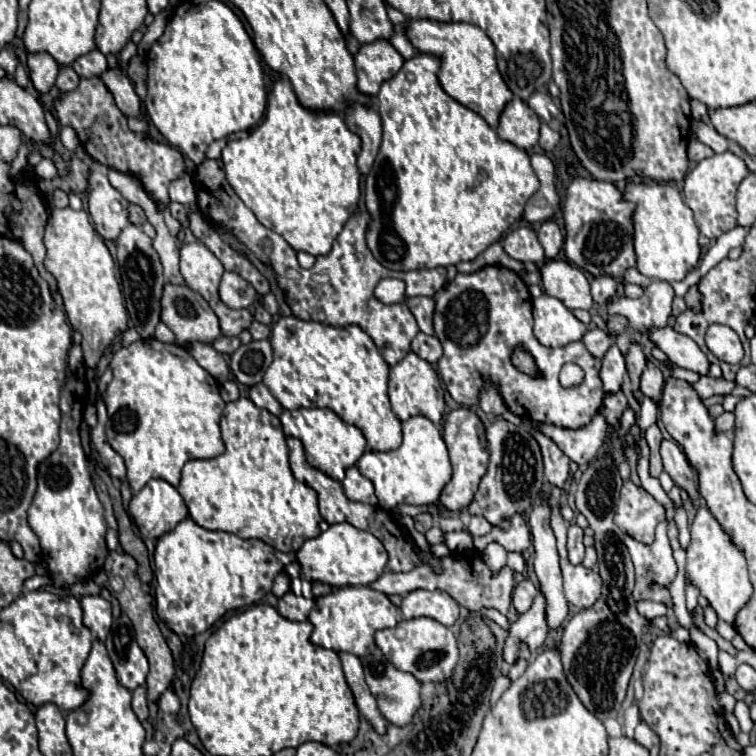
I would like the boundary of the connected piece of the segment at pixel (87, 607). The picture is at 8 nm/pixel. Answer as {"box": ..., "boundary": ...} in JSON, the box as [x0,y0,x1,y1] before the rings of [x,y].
{"box":[80,596,112,640],"boundary":[[[84,596],[80,598],[82,610],[84,610],[84,624],[100,638],[104,640],[110,624],[112,624],[112,606],[108,600],[104,600],[102,596]]]}

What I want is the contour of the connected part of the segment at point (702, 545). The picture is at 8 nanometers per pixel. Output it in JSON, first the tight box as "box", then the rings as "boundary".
{"box":[686,506,752,626],"boundary":[[[702,506],[696,512],[696,518],[690,526],[690,534],[692,534],[692,540],[690,540],[690,546],[686,548],[688,580],[700,588],[700,594],[712,604],[718,618],[734,626],[736,614],[752,598],[752,584],[748,580],[746,558],[740,554],[740,550],[736,550],[736,546],[732,546],[730,538],[724,534],[724,530],[720,530],[720,524],[716,522],[716,518],[712,518],[706,506]]]}

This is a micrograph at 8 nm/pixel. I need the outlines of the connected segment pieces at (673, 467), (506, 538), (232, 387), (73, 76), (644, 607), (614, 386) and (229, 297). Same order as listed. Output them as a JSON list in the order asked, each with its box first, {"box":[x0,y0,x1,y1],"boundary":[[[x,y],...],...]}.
[{"box":[660,438,702,508],"boundary":[[[664,438],[662,446],[660,446],[660,454],[662,454],[662,462],[664,462],[664,470],[670,474],[670,478],[686,490],[686,494],[690,496],[690,502],[694,508],[700,508],[702,500],[698,494],[698,486],[692,474],[692,466],[688,464],[686,456],[682,454],[680,446],[672,440],[672,438]]]},{"box":[474,514,530,552],"boundary":[[[514,514],[508,518],[508,522],[510,522],[510,526],[506,530],[500,526],[494,526],[490,534],[486,534],[482,538],[474,538],[476,550],[482,552],[490,542],[498,542],[508,552],[524,552],[530,546],[530,528],[528,528],[526,520],[522,518],[522,514]]]},{"box":[221,380,240,403],"boundary":[[[227,380],[221,385],[221,396],[228,403],[236,401],[240,397],[240,392],[236,382]]]},{"box":[56,66,80,92],"boundary":[[[60,66],[58,78],[56,78],[56,88],[60,88],[62,92],[74,90],[78,86],[78,80],[80,80],[80,76],[70,66]]]},{"box":[636,600,666,620],"boundary":[[[642,600],[642,602],[636,604],[636,608],[638,608],[638,612],[642,616],[646,616],[650,620],[656,618],[656,616],[664,616],[666,614],[666,606],[660,604],[660,602],[646,602],[646,600]]]},{"box":[600,344,626,394],"boundary":[[[616,344],[610,346],[606,356],[602,358],[602,370],[600,370],[600,380],[604,384],[606,394],[620,390],[622,380],[626,376],[626,366],[624,366],[624,356]]]},{"box":[220,272,258,308],"boundary":[[[224,272],[220,280],[220,298],[230,308],[248,308],[258,300],[258,294],[236,272]]]}]

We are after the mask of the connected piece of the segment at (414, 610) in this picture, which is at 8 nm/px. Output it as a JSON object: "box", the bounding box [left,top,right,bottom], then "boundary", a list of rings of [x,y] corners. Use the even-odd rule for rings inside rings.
{"box":[400,590,460,626],"boundary":[[[414,590],[402,598],[400,610],[402,610],[404,618],[426,616],[444,626],[452,626],[460,614],[458,602],[442,590],[434,590],[434,592]]]}

